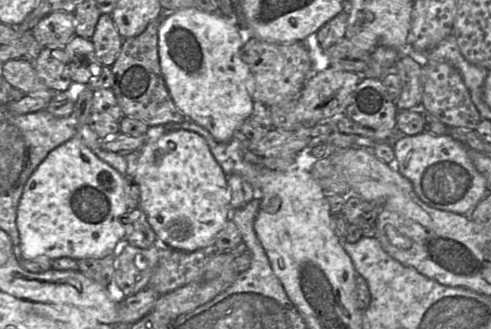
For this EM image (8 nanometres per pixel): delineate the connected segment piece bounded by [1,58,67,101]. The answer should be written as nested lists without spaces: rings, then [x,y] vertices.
[[[12,59],[5,62],[1,66],[1,75],[10,86],[26,95],[51,101],[67,100],[63,92],[49,89],[37,76],[32,63],[26,59]]]

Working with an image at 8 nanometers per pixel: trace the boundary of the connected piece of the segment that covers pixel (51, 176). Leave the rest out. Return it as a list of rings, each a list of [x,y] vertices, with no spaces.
[[[80,135],[51,150],[28,178],[18,207],[16,226],[20,237],[20,253],[23,259],[32,260],[46,256],[50,260],[62,257],[79,260],[101,259],[118,250],[127,236],[123,218],[129,209],[124,190],[124,175],[99,159],[83,142]]]

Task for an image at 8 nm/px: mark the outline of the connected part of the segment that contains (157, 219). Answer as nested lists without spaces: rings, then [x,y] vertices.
[[[180,129],[165,132],[156,140],[148,140],[138,153],[132,175],[140,190],[139,208],[146,214],[159,244],[186,252],[213,247],[218,233],[230,219],[230,189],[227,175],[202,136]]]

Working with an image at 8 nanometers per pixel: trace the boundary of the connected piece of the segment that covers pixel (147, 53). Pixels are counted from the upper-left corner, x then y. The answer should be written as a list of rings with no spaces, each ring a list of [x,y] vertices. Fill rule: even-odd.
[[[165,12],[161,17],[150,22],[140,35],[124,39],[119,56],[111,66],[114,75],[112,91],[123,116],[141,120],[149,127],[170,122],[181,123],[187,120],[173,103],[161,72],[158,40],[164,15]]]

